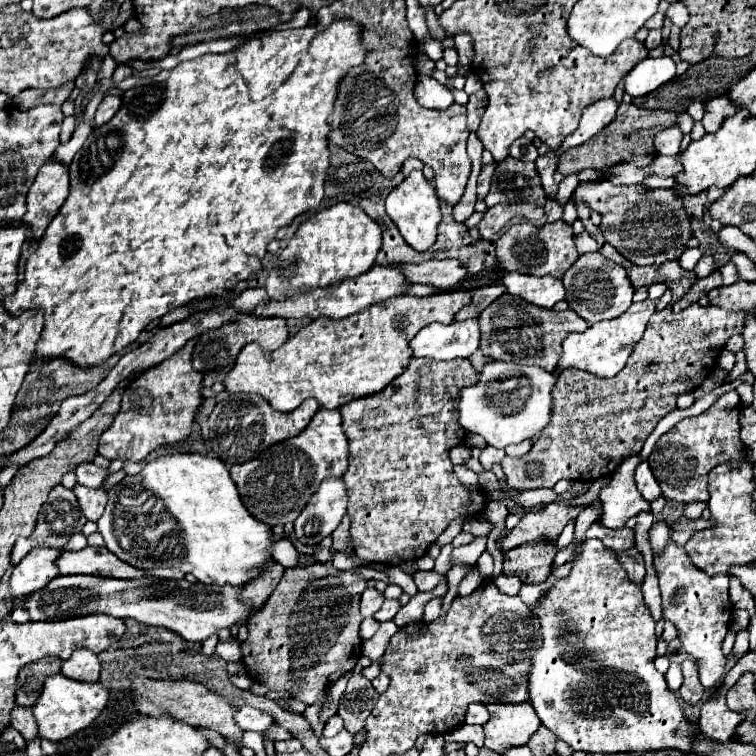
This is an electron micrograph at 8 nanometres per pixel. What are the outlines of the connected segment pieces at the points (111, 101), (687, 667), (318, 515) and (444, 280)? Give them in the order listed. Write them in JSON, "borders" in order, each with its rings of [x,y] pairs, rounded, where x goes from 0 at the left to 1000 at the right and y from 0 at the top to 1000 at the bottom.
{"borders":[[[[142,126],[126,149],[126,163],[128,165],[144,163],[149,157],[149,152],[157,147],[157,142],[160,142],[160,131],[152,126]]],[[[903,874],[901,885],[903,885],[906,901],[903,901],[901,911],[898,911],[898,922],[901,922],[906,930],[911,930],[911,933],[922,933],[922,930],[930,925],[930,917],[933,917],[930,906],[927,906],[927,901],[925,901],[922,877],[917,877],[917,874]]],[[[433,631],[406,671],[390,687],[390,708],[398,718],[419,721],[427,708],[438,708],[459,679],[459,644],[451,631]]],[[[570,343],[554,351],[530,351],[533,364],[544,366],[544,374],[560,374],[560,377],[573,377],[578,382],[597,382],[602,380],[615,364],[615,353],[604,343]]]]}

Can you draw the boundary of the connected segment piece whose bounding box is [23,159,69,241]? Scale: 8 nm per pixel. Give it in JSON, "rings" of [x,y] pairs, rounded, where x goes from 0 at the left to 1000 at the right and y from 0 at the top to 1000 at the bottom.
{"rings":[[[65,210],[49,229],[38,255],[36,255],[36,282],[30,295],[41,298],[46,316],[54,316],[54,308],[62,303],[67,290],[75,284],[81,271],[91,258],[91,224]]]}

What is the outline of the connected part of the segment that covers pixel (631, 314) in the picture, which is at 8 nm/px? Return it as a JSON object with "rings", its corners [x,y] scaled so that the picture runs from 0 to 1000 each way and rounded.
{"rings":[[[853,396],[851,401],[837,401],[829,414],[824,414],[816,422],[808,425],[792,425],[784,433],[779,433],[774,440],[755,440],[745,451],[745,472],[739,478],[739,488],[769,488],[790,499],[813,499],[829,480],[829,472],[835,470],[843,451],[851,446],[858,419],[866,414],[866,398]]]}

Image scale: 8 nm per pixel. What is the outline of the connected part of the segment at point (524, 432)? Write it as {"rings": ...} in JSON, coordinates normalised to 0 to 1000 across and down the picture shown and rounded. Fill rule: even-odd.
{"rings":[[[649,478],[642,483],[642,488],[634,493],[634,507],[626,512],[615,512],[610,515],[610,525],[607,525],[607,560],[615,570],[620,573],[631,573],[636,575],[644,589],[649,591],[671,591],[676,586],[689,586],[694,581],[705,581],[710,578],[726,560],[729,554],[729,515],[737,504],[734,493],[724,493],[716,485],[687,485],[681,480],[660,480],[660,478]],[[673,499],[697,499],[702,504],[702,520],[694,530],[694,536],[676,546],[668,549],[663,546],[649,528],[644,525],[644,509],[652,504],[663,504],[663,501],[673,501]]]}

